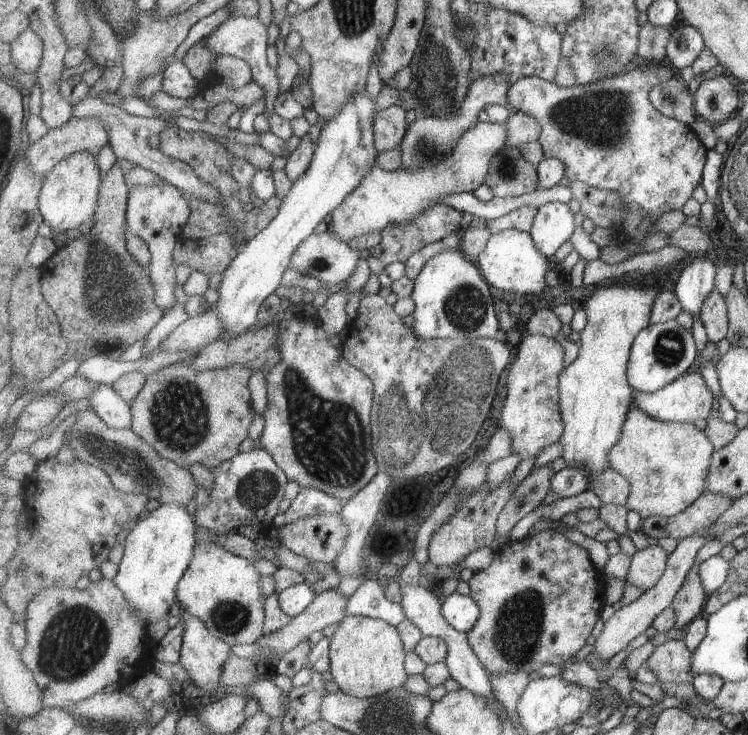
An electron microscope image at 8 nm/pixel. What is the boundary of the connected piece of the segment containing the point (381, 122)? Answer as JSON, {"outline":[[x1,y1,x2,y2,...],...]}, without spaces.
{"outline":[[402,106,380,110,375,120,375,144,378,152,399,148,409,130,407,111]]}

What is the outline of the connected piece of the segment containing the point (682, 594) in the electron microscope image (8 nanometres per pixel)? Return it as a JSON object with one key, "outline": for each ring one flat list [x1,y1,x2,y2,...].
{"outline":[[695,564,672,604,677,612,676,628,685,630,690,622,702,616,708,595,708,592,703,588,699,565]]}

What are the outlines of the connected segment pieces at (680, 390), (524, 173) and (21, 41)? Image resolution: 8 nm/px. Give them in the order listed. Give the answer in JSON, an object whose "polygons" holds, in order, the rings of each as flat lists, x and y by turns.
{"polygons":[[[699,372,685,373,682,377,677,378,675,382,665,386,663,390,655,394,645,394,645,392,634,391,634,400,637,408,641,408,649,416,667,422,684,422,693,423,697,420,708,420,713,412,713,392,709,390,703,376]],[[506,146,491,160,490,174,486,184,493,189,497,197,523,196,540,187,537,167,523,158,520,147,514,146]],[[33,29,26,30,15,42,11,43,15,66,20,73,35,75,41,66,45,42]]]}

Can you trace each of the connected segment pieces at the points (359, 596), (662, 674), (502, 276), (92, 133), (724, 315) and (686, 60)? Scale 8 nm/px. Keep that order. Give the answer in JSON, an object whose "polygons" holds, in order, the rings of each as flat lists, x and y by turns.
{"polygons":[[[374,580,365,582,357,592,349,597,347,615,383,619,396,627,408,619,401,603,393,603,385,598,384,583]],[[667,639,657,646,646,664,657,674,659,684,675,682,693,685,696,677,693,672,693,653,684,640]],[[507,229,494,234,487,243,487,248,476,259,479,268,495,288,503,292,513,292,518,296,525,294,538,294,547,286,545,274,549,269,549,260,542,252,539,252,531,233]],[[73,117,65,126,61,128,50,129,50,131,41,140,29,143,25,153,27,160,31,162,31,170,35,170,35,174,45,176,65,158,73,156,76,152,91,152,96,157,99,152,110,145,110,131,107,130,106,123,101,118,77,118]],[[714,289,711,296,707,298,701,310,700,320,707,332,708,341,721,342,723,338,727,339,730,314,727,308,727,299]],[[688,24,672,29,666,52,671,64,683,70,691,66,705,49,706,42,701,31]]]}

